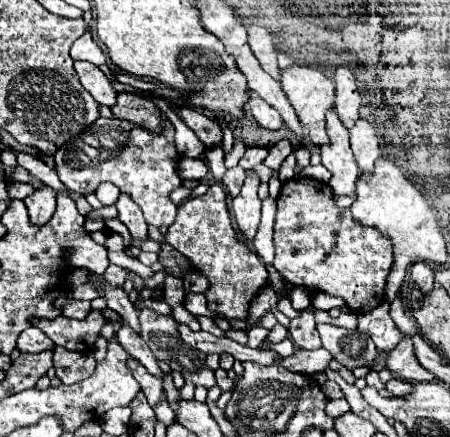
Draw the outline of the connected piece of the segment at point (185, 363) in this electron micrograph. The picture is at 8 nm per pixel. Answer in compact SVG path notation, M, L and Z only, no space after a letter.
M144 307L142 313L140 313L140 327L142 327L142 339L148 343L148 347L150 347L152 353L156 355L156 359L158 359L158 361L164 359L164 361L170 365L172 371L182 371L184 381L192 381L196 387L202 385L202 387L206 387L206 389L210 389L210 387L216 385L216 381L214 381L214 371L210 371L210 369L206 367L206 363L204 363L204 357L206 357L206 355L204 355L202 351L190 347L188 343L184 343L184 341L180 339L178 325L176 325L176 321L174 321L172 317L158 315L158 313L154 313L152 309Z

